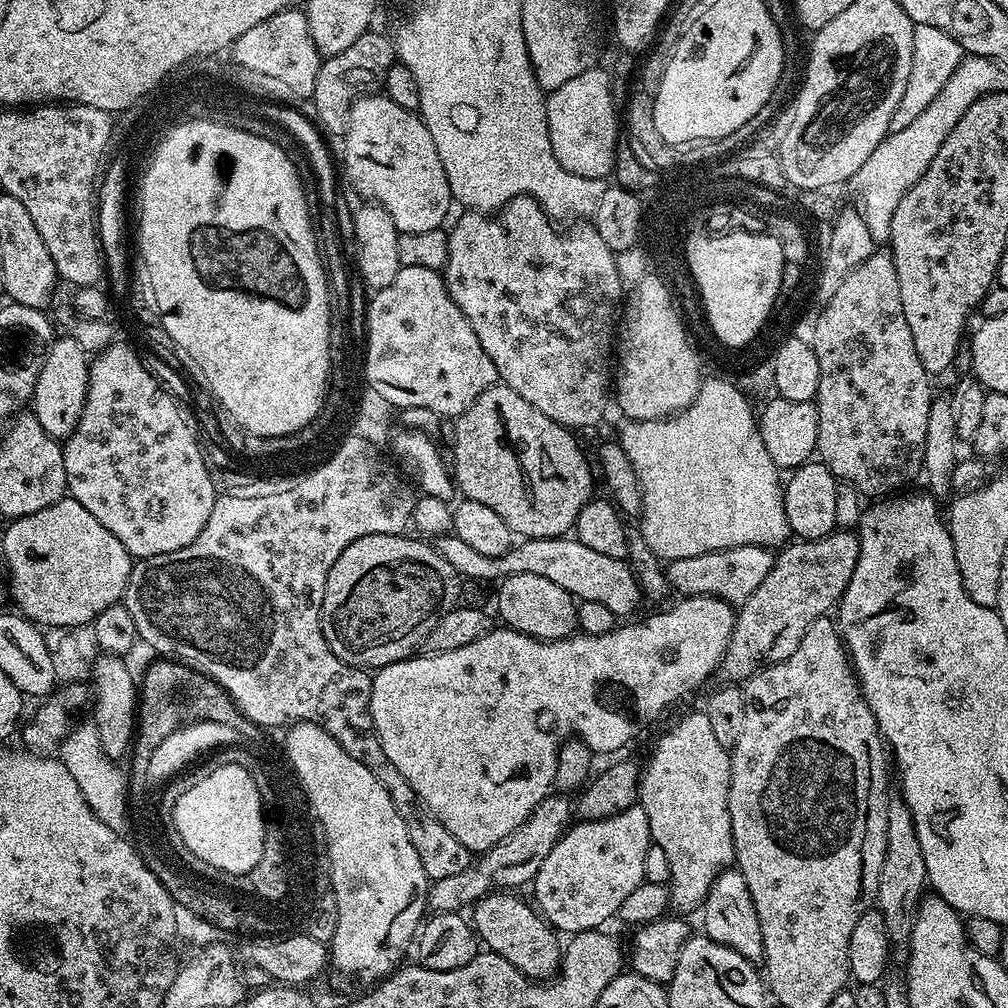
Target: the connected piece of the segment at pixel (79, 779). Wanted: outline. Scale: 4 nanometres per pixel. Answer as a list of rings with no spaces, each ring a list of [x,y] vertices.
[[[92,722],[80,724],[71,729],[68,735],[64,737],[58,748],[59,759],[63,760],[66,770],[70,770],[70,778],[78,784],[78,790],[82,790],[82,798],[94,810],[110,830],[121,834],[127,833],[130,828],[130,817],[128,818],[128,800],[124,797],[126,793],[126,784],[123,778],[111,764],[110,759],[102,750],[102,744],[99,741],[99,734],[96,726]]]

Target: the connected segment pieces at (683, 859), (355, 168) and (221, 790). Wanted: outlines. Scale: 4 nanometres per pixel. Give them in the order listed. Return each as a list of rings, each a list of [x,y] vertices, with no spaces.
[[[702,710],[688,712],[677,724],[672,724],[656,740],[648,765],[643,765],[638,789],[638,807],[646,810],[646,822],[650,822],[652,843],[662,846],[670,862],[668,894],[670,904],[677,913],[688,914],[703,909],[714,878],[736,859],[732,823],[730,822],[730,782],[732,781],[732,758],[729,749],[714,738],[710,718]]]
[[[365,94],[359,96],[353,103],[350,110],[350,118],[348,119],[348,127],[342,137],[344,143],[344,172],[348,175],[348,180],[352,183],[352,188],[358,195],[364,196],[365,201],[380,204],[386,214],[390,214],[390,218],[394,218],[394,226],[401,232],[421,232],[422,230],[434,230],[441,227],[448,216],[448,207],[453,207],[454,201],[452,191],[446,182],[446,170],[442,170],[442,158],[438,158],[438,149],[434,146],[434,138],[430,138],[430,130],[426,130],[424,119],[415,112],[410,110],[402,110],[402,106],[398,106],[398,102],[394,102],[386,94]]]
[[[240,762],[222,764],[218,770],[207,771],[197,784],[190,786],[190,790],[178,798],[170,824],[176,827],[185,849],[233,878],[247,877],[260,864],[265,831],[264,804],[258,786]]]

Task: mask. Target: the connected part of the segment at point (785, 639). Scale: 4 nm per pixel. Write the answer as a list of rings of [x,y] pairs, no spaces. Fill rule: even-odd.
[[[837,530],[817,540],[797,539],[789,543],[773,559],[770,574],[766,574],[764,581],[758,585],[758,590],[754,590],[754,594],[750,594],[750,598],[746,598],[746,602],[739,605],[736,625],[719,666],[719,671],[724,672],[723,679],[728,682],[744,682],[749,676],[756,675],[759,669],[790,658],[790,654],[798,650],[798,642],[806,638],[806,630],[810,630],[814,621],[827,617],[831,613],[828,611],[831,608],[833,611],[839,605],[840,598],[858,566],[859,557],[860,538],[852,530]]]

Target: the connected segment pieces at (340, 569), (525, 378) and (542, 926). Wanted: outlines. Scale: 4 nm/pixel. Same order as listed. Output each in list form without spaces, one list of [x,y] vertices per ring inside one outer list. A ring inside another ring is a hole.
[[[374,534],[366,538],[358,538],[354,542],[350,542],[350,546],[346,546],[346,550],[342,550],[342,554],[338,554],[338,562],[334,562],[334,566],[330,566],[330,574],[326,578],[326,590],[322,598],[320,625],[322,626],[322,634],[326,638],[326,642],[330,642],[330,650],[334,650],[334,654],[338,654],[338,658],[342,658],[342,662],[365,670],[379,670],[387,664],[399,665],[415,653],[412,652],[415,648],[419,649],[423,645],[424,637],[430,634],[430,630],[434,630],[434,626],[442,621],[443,616],[450,614],[453,608],[461,603],[461,575],[454,570],[454,566],[431,543],[430,545],[423,544],[423,539],[411,540],[410,537],[411,535],[408,534],[398,536]]]
[[[519,196],[500,209],[495,214],[485,214],[464,210],[459,213],[460,221],[448,232],[448,257],[442,269],[444,285],[454,298],[454,306],[466,314],[466,322],[478,334],[478,342],[482,342],[482,350],[490,354],[490,362],[494,362],[499,383],[504,384],[514,394],[522,394],[534,410],[542,410],[546,418],[558,422],[563,428],[592,428],[608,412],[610,408],[610,393],[614,388],[614,337],[618,332],[618,317],[622,312],[622,301],[626,296],[626,285],[620,279],[620,266],[617,253],[606,246],[602,234],[598,234],[595,223],[576,222],[571,225],[569,232],[559,232],[552,217],[544,213],[544,208],[533,196]]]
[[[493,890],[476,901],[470,912],[470,923],[483,947],[496,952],[523,976],[541,982],[552,979],[560,970],[561,945],[556,945],[557,933],[531,903],[519,900],[508,890]]]

